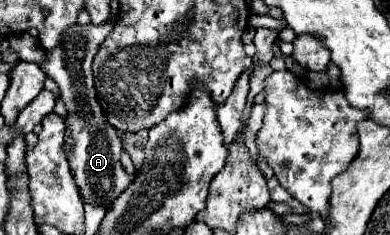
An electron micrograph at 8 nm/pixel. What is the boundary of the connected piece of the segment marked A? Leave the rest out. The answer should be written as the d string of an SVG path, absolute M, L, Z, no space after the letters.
M113 19L105 21L103 25L71 25L65 33L61 43L45 55L43 71L47 77L51 77L59 89L61 99L67 105L67 117L65 125L71 127L73 133L73 149L69 155L69 165L75 177L75 183L81 191L81 197L91 205L103 205L109 207L123 189L127 189L133 183L133 175L127 175L127 171L121 167L121 137L115 127L111 127L105 119L105 113L97 101L97 91L93 87L93 73L91 63L93 57L103 43L103 39L113 31Z

